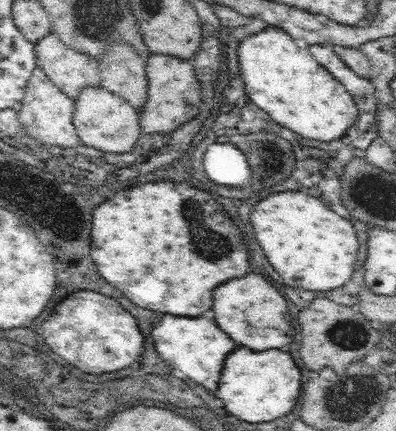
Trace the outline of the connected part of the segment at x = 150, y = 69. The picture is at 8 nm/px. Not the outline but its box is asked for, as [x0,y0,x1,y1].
[138,52,200,134]

